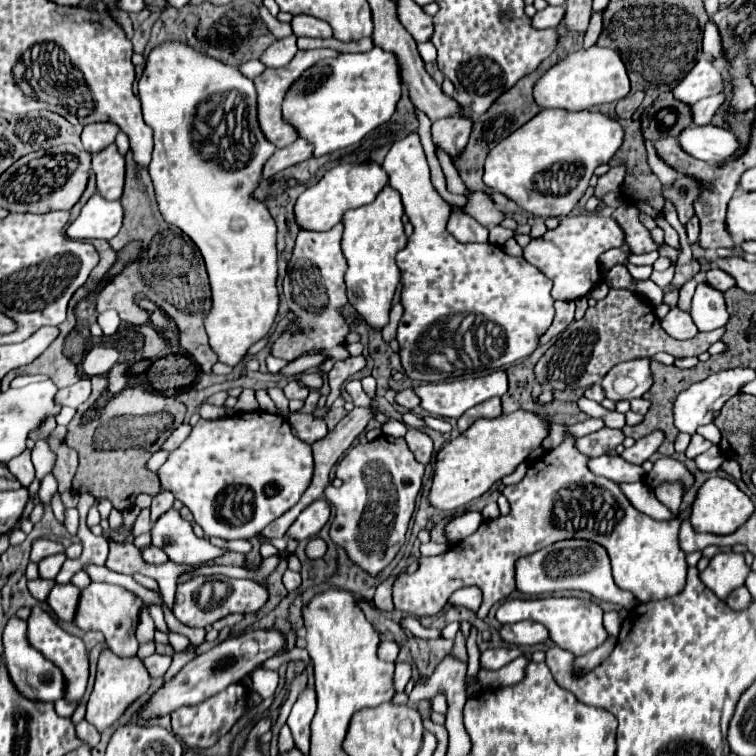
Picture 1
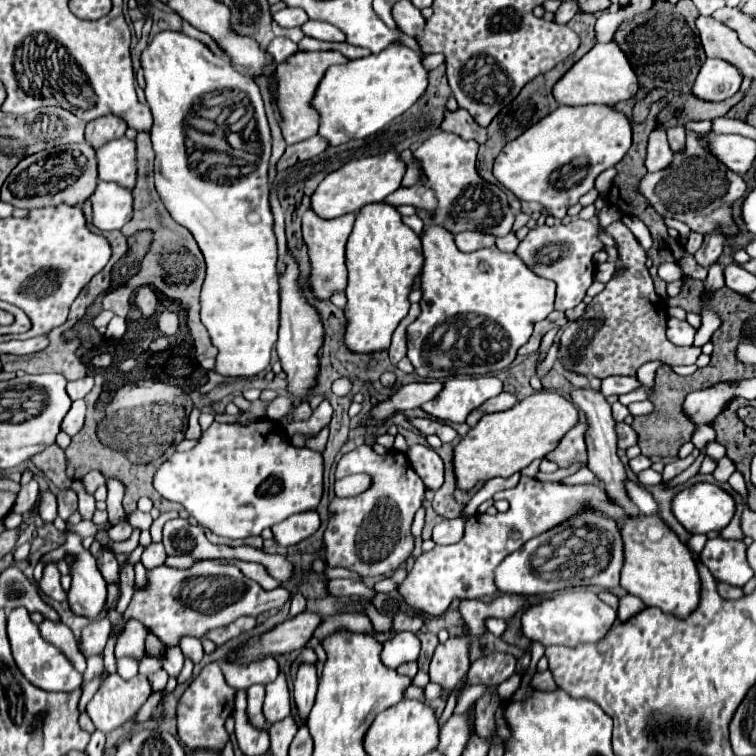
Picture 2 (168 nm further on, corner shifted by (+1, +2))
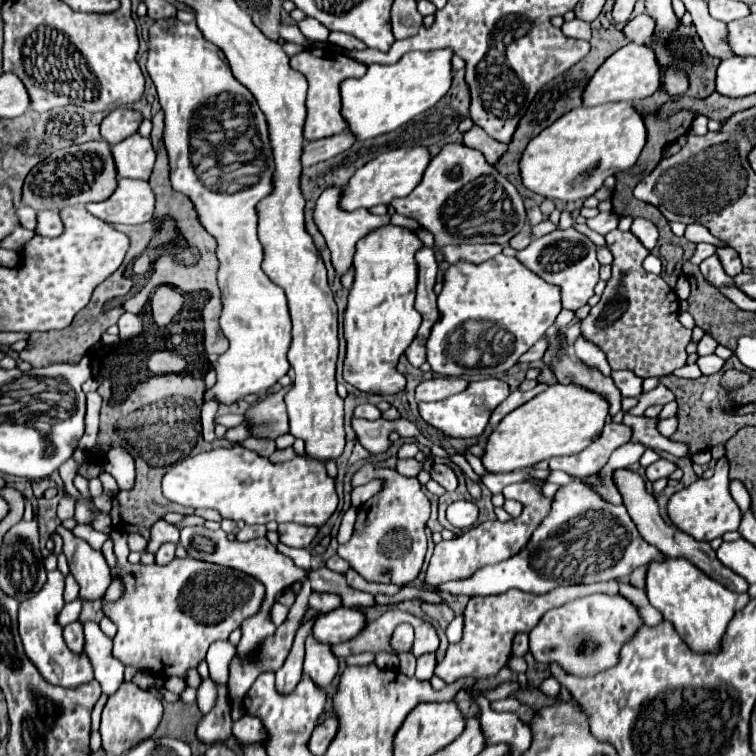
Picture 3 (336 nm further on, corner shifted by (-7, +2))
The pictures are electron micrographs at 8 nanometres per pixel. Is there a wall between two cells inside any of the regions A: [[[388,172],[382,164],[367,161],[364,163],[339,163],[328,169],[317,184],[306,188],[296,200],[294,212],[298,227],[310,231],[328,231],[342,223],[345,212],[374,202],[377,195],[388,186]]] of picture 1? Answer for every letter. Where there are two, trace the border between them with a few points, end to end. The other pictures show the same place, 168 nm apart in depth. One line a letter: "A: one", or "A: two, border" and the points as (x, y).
A: one

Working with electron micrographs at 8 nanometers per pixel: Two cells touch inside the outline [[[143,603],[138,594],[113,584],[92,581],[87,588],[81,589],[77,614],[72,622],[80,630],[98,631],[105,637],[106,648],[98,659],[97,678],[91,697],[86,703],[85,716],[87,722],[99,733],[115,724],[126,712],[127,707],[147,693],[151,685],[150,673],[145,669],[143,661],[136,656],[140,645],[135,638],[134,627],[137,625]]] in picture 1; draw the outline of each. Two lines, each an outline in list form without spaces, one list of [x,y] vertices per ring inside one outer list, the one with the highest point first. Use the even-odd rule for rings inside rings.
[[[92,581],[87,588],[81,589],[77,614],[72,622],[80,630],[103,633],[105,645],[113,654],[119,658],[131,658],[136,656],[140,646],[135,638],[134,627],[137,625],[143,603],[138,594],[133,594],[121,586]]]
[[[108,647],[101,653],[97,664],[95,686],[93,687],[91,697],[86,703],[87,722],[90,722],[99,733],[104,732],[106,728],[112,726],[117,722],[123,713],[126,712],[127,707],[137,698],[143,696],[152,682],[149,672],[145,669],[143,661],[139,660],[137,656],[131,658],[119,658],[113,654]]]

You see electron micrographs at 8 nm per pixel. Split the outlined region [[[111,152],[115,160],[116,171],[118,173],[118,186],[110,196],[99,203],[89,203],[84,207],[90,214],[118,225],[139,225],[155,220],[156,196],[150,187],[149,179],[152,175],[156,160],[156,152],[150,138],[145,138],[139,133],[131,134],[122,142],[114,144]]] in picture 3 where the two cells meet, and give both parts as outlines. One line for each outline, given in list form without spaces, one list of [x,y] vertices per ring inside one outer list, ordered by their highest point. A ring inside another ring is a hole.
[[[131,134],[114,144],[111,152],[118,177],[149,181],[157,157],[149,137]]]
[[[119,177],[118,186],[110,198],[104,202],[86,204],[84,207],[90,214],[109,224],[139,225],[155,220],[155,205],[156,196],[149,181]]]

